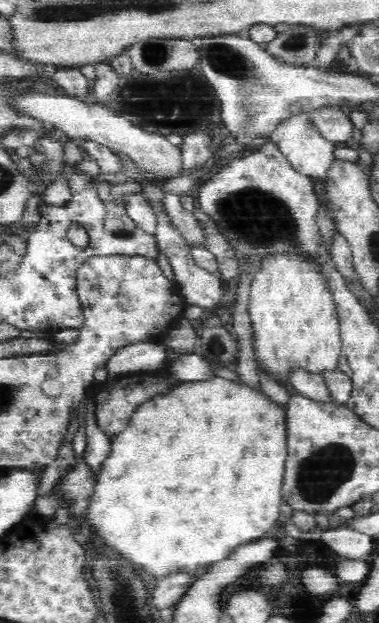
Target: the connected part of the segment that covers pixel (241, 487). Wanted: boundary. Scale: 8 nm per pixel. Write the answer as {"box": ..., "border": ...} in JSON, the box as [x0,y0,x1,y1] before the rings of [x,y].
{"box":[89,375,288,577],"border":[[[216,375],[211,379],[181,382],[174,387],[175,389],[171,389],[167,395],[156,395],[153,399],[143,403],[139,409],[134,411],[135,415],[130,417],[131,423],[128,423],[122,432],[115,434],[115,437],[112,435],[111,455],[97,472],[95,495],[89,506],[91,510],[89,520],[97,528],[102,541],[121,555],[131,559],[137,567],[145,567],[147,571],[144,573],[151,573],[157,577],[165,573],[175,573],[179,569],[207,568],[207,565],[227,559],[236,547],[256,542],[268,531],[278,528],[280,526],[278,519],[282,517],[279,494],[288,459],[286,408],[273,402],[267,395],[263,395],[261,390],[251,388],[242,380],[231,381]]]}

